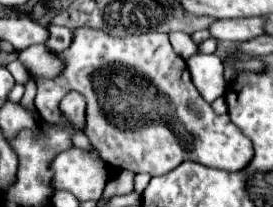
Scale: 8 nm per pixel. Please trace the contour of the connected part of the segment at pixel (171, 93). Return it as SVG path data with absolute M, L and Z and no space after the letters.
M79 28L75 30L73 44L59 54L65 60L63 72L53 80L37 80L37 96L35 108L41 112L43 120L57 122L55 108L59 100L69 92L77 90L87 100L87 126L85 134L101 152L101 158L117 168L117 170L131 170L131 172L147 172L151 176L161 176L173 168L177 168L183 160L193 160L205 164L209 168L219 168L227 172L237 172L247 166L253 158L253 144L245 138L229 116L217 116L211 106L201 98L189 78L187 64L181 56L177 56L169 44L167 34L161 32L147 32L141 36L117 38L109 36L101 30Z

